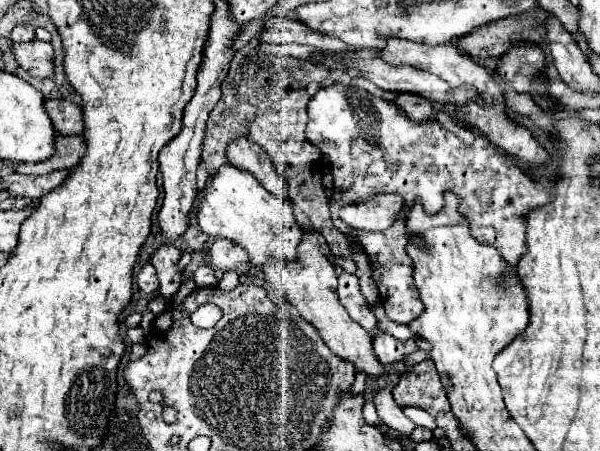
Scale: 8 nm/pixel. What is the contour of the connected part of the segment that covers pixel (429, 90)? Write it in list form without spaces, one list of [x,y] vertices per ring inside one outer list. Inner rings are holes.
[[[382,59],[374,61],[352,61],[348,69],[362,69],[364,77],[372,81],[376,87],[386,91],[404,91],[404,93],[422,93],[434,103],[450,103],[450,105],[466,105],[468,101],[480,101],[476,93],[470,89],[450,89],[444,81],[440,81],[432,73],[424,73],[412,67],[392,67]]]

